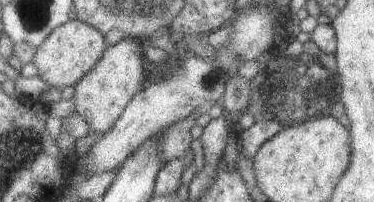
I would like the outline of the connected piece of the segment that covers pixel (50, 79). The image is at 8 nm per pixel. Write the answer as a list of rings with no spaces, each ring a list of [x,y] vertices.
[[[76,17],[70,23],[59,27],[38,49],[35,64],[48,87],[60,87],[61,89],[77,87],[104,59],[108,47],[109,43],[104,32]]]

